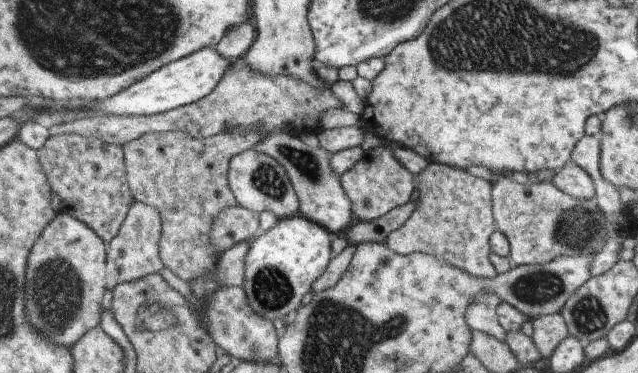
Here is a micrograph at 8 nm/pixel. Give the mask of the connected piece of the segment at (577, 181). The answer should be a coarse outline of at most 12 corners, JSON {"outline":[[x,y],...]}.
{"outline":[[571,161],[551,182],[578,200],[596,195],[591,178]]}

